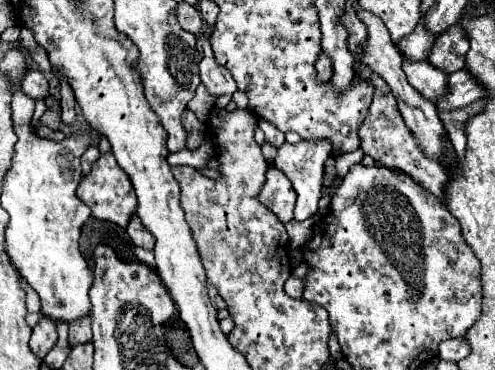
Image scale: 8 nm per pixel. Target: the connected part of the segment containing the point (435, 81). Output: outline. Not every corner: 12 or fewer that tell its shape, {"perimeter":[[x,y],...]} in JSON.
{"perimeter":[[404,58],[404,74],[420,94],[446,92],[446,72],[428,60]]}

